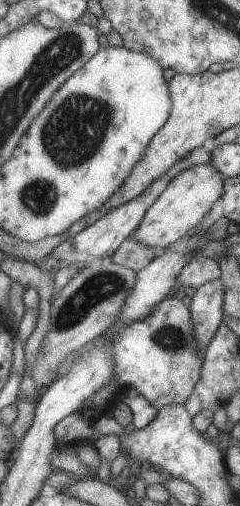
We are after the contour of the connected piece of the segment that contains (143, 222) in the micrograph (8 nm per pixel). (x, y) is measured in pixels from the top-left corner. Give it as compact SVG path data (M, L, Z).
M209 164L193 166L178 173L158 194L154 202L145 210L138 226L128 234L142 246L159 246L166 248L186 232L199 227L204 214L212 208L212 204L221 198L223 191L223 176Z

